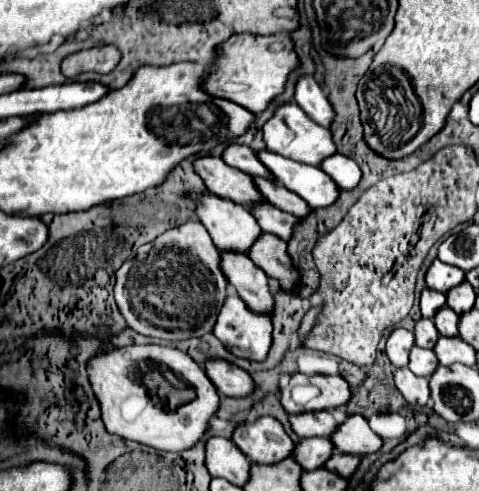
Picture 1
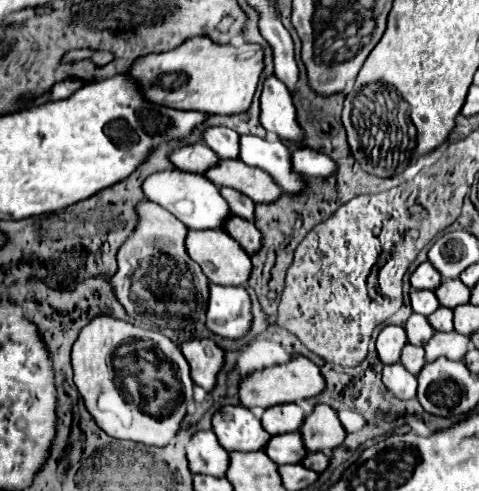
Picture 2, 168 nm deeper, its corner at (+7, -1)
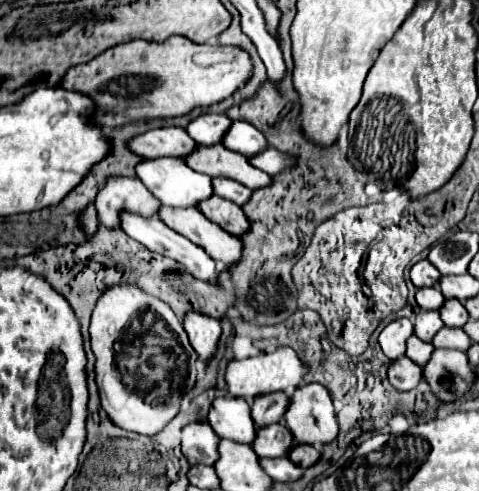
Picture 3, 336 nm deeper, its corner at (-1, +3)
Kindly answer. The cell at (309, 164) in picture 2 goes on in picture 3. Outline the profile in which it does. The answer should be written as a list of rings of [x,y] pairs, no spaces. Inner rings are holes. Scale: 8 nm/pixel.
[[[268,149],[268,151],[260,151],[258,155],[250,155],[248,161],[250,161],[256,169],[260,169],[260,171],[264,171],[264,173],[268,173],[268,175],[276,175],[276,173],[280,173],[284,167],[290,167],[290,165],[294,163],[292,157],[280,155],[280,151],[276,151],[276,149]]]

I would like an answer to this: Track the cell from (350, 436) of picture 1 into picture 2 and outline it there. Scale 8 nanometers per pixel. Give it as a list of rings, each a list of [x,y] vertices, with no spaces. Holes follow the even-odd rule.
[[[316,405],[314,413],[304,421],[300,433],[304,435],[304,445],[310,453],[332,453],[332,449],[342,445],[346,439],[344,425],[340,423],[336,411],[328,405]]]

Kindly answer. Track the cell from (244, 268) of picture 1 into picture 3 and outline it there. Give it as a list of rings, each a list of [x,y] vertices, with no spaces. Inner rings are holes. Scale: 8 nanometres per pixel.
[[[160,207],[158,219],[168,223],[170,229],[178,231],[180,235],[188,237],[192,243],[204,247],[208,255],[216,261],[222,261],[226,267],[240,259],[240,237],[226,233],[224,229],[216,227],[216,223],[208,221],[200,211],[194,207],[176,209],[176,207]]]

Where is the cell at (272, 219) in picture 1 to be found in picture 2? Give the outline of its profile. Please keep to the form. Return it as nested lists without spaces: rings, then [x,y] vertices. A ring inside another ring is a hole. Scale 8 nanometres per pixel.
[[[222,187],[220,189],[220,195],[228,201],[228,205],[232,207],[232,213],[234,215],[238,215],[238,217],[242,217],[246,221],[252,221],[252,223],[256,221],[256,213],[254,213],[256,203],[250,197],[246,197],[240,191],[234,191],[230,187]]]

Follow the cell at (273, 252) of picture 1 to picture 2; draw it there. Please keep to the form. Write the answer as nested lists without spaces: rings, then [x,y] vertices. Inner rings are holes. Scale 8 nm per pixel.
[[[232,217],[232,223],[228,227],[228,235],[240,243],[240,247],[248,253],[254,255],[256,251],[260,251],[262,247],[262,233],[256,229],[254,223],[248,223],[246,219],[240,217]]]

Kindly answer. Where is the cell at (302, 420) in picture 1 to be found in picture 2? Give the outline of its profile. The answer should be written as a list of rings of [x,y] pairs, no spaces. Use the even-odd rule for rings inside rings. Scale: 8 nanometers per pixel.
[[[296,403],[270,407],[262,415],[264,429],[268,429],[270,435],[284,435],[284,433],[300,431],[300,427],[304,425],[304,419],[306,419],[304,409],[298,407]]]

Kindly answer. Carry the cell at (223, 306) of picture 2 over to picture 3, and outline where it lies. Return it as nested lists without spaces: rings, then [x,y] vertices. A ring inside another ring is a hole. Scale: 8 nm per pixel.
[[[120,211],[120,227],[122,227],[122,231],[126,235],[130,235],[132,239],[136,239],[138,243],[142,243],[144,247],[148,247],[150,251],[156,251],[160,255],[168,255],[170,259],[176,259],[178,263],[182,263],[184,267],[188,267],[188,271],[192,271],[192,275],[196,275],[198,279],[216,281],[214,259],[202,247],[194,245],[184,235],[180,235],[180,233],[172,231],[170,227],[166,227],[158,217],[142,217],[142,215],[136,215],[132,211]]]

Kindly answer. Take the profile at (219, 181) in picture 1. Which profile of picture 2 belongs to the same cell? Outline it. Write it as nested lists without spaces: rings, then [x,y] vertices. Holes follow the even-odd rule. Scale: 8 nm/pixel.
[[[188,145],[188,147],[176,149],[170,155],[170,159],[176,165],[176,169],[198,173],[198,175],[204,175],[208,169],[216,167],[220,161],[220,157],[210,147],[204,147],[204,145]]]

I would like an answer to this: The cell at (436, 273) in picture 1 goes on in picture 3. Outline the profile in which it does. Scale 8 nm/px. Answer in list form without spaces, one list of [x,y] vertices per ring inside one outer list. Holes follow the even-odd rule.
[[[426,259],[418,261],[410,269],[410,275],[412,275],[412,283],[416,287],[434,287],[438,283],[438,279],[440,279],[440,273],[436,271],[436,267],[432,263],[428,263]]]

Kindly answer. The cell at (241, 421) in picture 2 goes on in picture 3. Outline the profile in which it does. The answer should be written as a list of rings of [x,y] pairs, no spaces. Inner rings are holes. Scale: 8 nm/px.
[[[218,397],[212,401],[208,423],[214,433],[222,439],[232,439],[238,443],[252,443],[256,435],[256,427],[252,423],[248,403],[240,397]]]

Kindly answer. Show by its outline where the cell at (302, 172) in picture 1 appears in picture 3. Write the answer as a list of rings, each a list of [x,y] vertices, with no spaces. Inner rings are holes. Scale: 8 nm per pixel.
[[[232,121],[226,135],[222,137],[222,145],[242,155],[256,155],[268,147],[264,143],[264,135],[254,125],[244,121]]]

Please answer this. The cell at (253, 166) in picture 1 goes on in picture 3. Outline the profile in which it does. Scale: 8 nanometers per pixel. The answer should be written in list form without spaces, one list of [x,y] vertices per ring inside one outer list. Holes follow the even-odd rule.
[[[204,113],[204,115],[198,115],[196,119],[192,119],[188,123],[186,131],[196,143],[212,145],[212,143],[220,143],[220,139],[224,137],[224,131],[228,131],[230,123],[232,121],[226,115]]]

